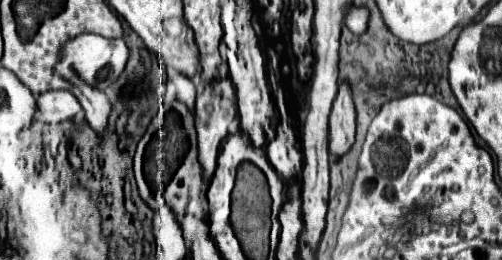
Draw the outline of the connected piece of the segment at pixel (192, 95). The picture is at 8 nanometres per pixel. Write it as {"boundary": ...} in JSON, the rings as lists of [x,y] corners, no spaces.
{"boundary":[[[174,77],[172,83],[176,85],[176,99],[188,103],[188,107],[194,107],[194,99],[196,99],[196,91],[194,91],[194,85],[192,81],[188,81],[188,77]]]}

